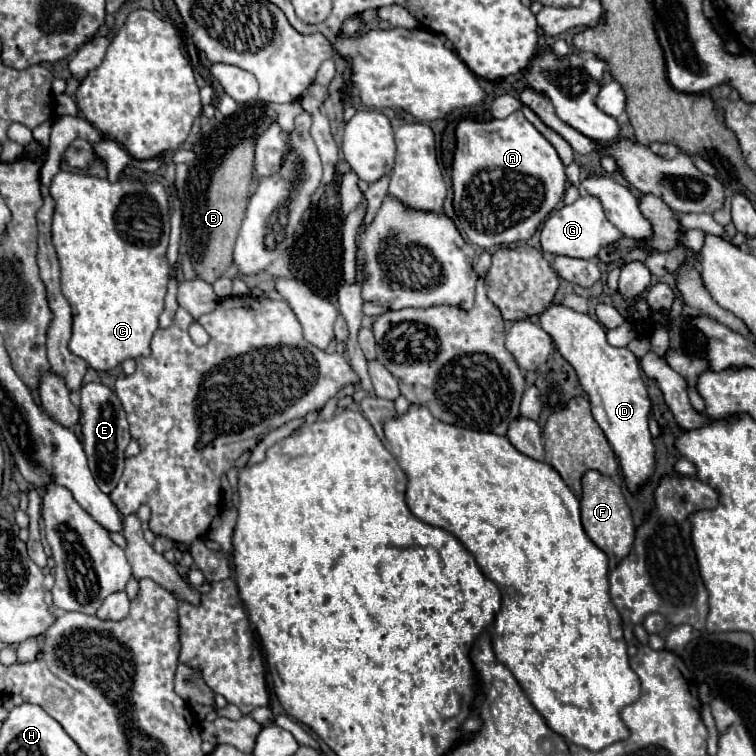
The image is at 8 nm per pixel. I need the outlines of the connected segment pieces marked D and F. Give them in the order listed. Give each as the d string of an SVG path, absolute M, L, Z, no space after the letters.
M550 305L540 315L540 327L554 339L562 357L574 367L578 381L590 399L592 415L618 457L626 487L636 493L656 469L656 449L648 429L650 397L642 381L636 355L626 347L612 347L598 321L564 305Z
M588 471L582 477L582 501L580 501L580 511L582 511L582 525L586 535L610 557L616 557L622 561L634 543L634 523L630 515L630 507L620 491L620 487L610 479L600 475L598 471Z

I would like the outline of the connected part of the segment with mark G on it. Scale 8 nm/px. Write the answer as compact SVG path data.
M586 195L574 201L572 205L564 205L562 209L554 211L540 233L540 243L546 253L552 255L566 255L566 257L578 257L578 259L592 259L598 255L602 247L608 247L616 243L622 237L622 231L618 231L604 215L604 209L598 201L598 197Z

